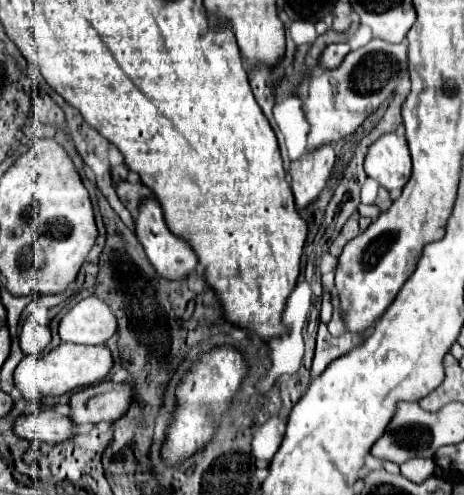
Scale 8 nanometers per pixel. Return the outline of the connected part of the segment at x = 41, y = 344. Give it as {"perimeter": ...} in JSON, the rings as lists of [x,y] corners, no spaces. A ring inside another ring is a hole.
{"perimeter":[[[36,307],[34,313],[24,323],[20,333],[20,347],[26,355],[40,357],[50,343],[50,325],[48,325],[48,309]]]}

